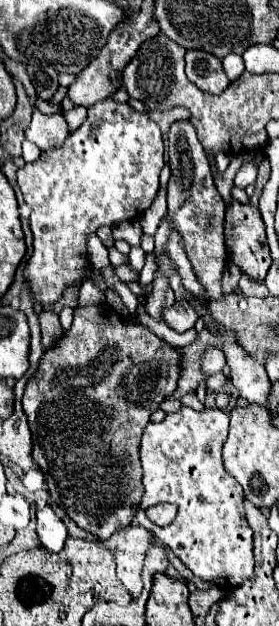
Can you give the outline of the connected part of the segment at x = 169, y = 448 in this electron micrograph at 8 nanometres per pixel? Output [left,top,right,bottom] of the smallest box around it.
[135,408,253,590]

